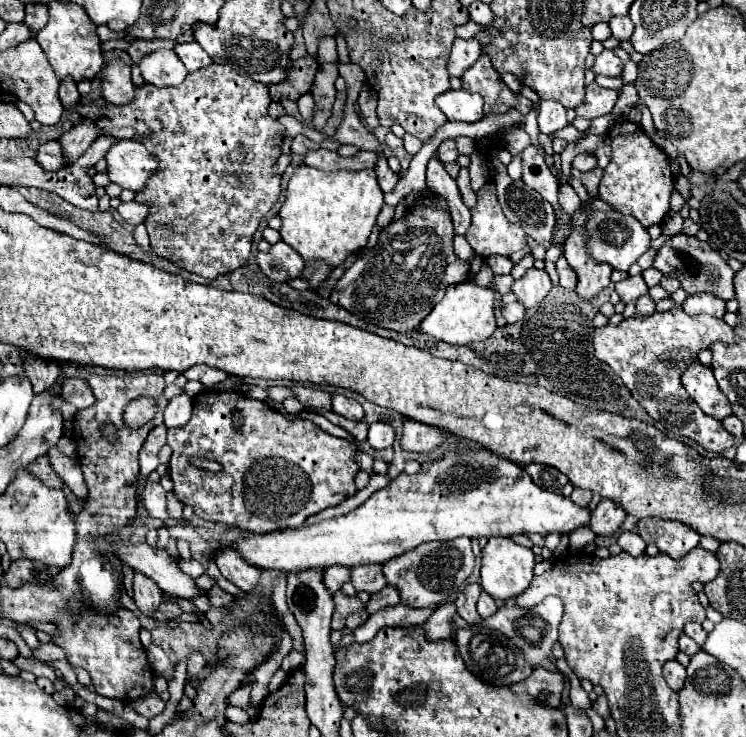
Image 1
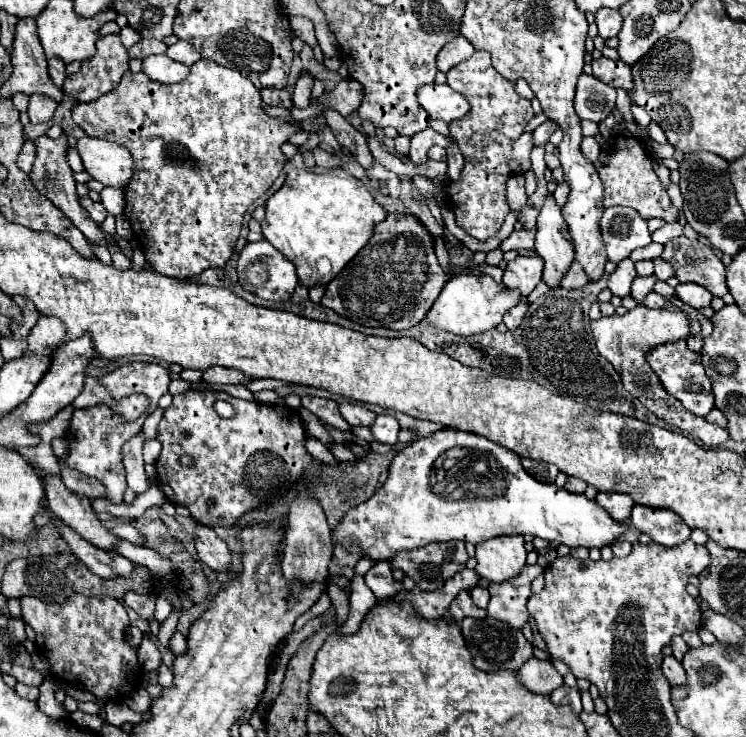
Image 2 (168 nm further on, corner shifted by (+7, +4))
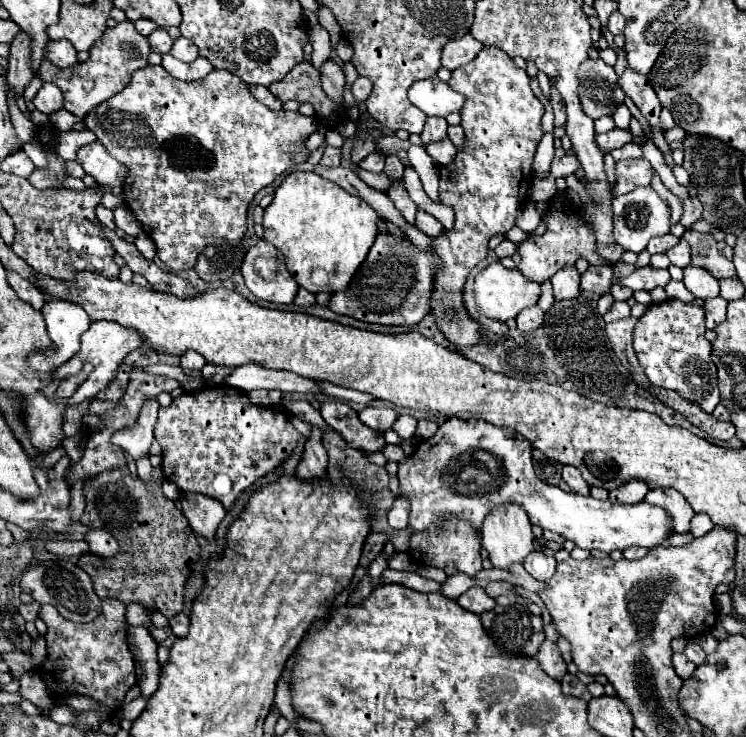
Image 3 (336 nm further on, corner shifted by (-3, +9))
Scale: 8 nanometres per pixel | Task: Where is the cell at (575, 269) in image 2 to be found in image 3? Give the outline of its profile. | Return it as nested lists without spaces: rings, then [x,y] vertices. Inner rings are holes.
[[[609,265],[589,267],[581,275],[581,289],[583,291],[591,291],[597,295],[609,295],[611,285],[613,285],[613,271]]]

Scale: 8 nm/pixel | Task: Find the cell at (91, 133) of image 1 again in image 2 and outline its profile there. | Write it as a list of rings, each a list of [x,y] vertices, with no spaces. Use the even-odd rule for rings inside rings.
[[[61,134],[61,136],[55,138],[55,140],[49,138],[49,136],[37,138],[37,140],[35,140],[35,144],[37,144],[37,160],[35,160],[33,170],[29,172],[29,176],[31,176],[33,184],[35,184],[35,188],[37,188],[41,194],[49,196],[49,200],[51,200],[59,210],[63,210],[69,220],[73,220],[73,224],[85,234],[87,240],[93,240],[93,242],[97,242],[97,244],[105,244],[105,242],[103,242],[103,232],[101,232],[99,226],[91,220],[91,216],[85,212],[85,208],[81,208],[81,204],[79,204],[79,196],[77,196],[77,192],[75,192],[73,170],[71,170],[69,164],[67,164],[67,148],[69,148],[69,146],[67,146],[67,140],[69,140],[67,134]]]

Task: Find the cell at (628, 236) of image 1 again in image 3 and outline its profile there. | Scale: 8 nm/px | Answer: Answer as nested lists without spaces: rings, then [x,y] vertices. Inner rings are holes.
[[[649,185],[647,187],[637,187],[627,195],[613,197],[611,199],[611,209],[613,209],[613,223],[615,223],[615,229],[613,229],[615,241],[627,251],[641,253],[649,239],[659,237],[663,233],[669,233],[669,229],[671,229],[669,203],[665,199],[661,199]]]

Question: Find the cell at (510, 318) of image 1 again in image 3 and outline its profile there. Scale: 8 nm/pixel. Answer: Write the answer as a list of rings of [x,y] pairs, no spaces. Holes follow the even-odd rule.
[[[535,305],[535,307],[529,307],[529,309],[523,309],[519,315],[517,315],[517,329],[529,333],[529,331],[535,331],[543,325],[543,319],[545,319],[545,313]]]

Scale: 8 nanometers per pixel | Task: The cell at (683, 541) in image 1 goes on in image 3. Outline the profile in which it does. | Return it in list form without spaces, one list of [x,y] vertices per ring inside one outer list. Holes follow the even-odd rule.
[[[651,489],[645,497],[647,503],[663,507],[673,517],[673,527],[677,533],[689,531],[689,521],[695,515],[691,505],[675,489]]]

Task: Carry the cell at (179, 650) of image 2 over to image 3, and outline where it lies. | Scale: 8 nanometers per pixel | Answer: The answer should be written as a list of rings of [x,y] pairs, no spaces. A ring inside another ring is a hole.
[[[177,613],[169,619],[169,625],[175,637],[183,637],[189,631],[189,617],[185,613]]]

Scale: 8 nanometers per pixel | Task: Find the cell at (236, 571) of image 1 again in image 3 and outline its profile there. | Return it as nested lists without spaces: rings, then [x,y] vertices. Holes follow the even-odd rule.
[[[181,493],[179,503],[191,529],[211,541],[217,525],[227,515],[227,509],[223,507],[223,503],[207,495],[195,495],[195,493]]]

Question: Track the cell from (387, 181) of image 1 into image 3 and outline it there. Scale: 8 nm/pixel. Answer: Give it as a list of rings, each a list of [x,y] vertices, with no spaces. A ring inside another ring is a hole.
[[[327,59],[321,69],[321,83],[323,83],[323,91],[335,99],[337,103],[343,105],[343,87],[345,87],[345,75],[343,75],[343,69],[333,61],[333,59]]]

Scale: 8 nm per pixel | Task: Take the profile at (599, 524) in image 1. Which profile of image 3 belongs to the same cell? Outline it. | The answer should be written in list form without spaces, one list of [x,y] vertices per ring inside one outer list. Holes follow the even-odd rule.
[[[627,481],[621,487],[609,491],[611,503],[641,503],[647,495],[649,487],[643,481]]]

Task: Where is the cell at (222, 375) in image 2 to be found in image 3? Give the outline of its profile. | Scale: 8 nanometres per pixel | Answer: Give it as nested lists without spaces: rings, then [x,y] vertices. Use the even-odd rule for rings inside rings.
[[[243,365],[237,367],[229,377],[227,377],[227,385],[241,389],[241,391],[251,391],[251,389],[279,389],[283,393],[313,393],[319,395],[323,393],[321,385],[313,379],[305,379],[301,375],[295,373],[287,373],[287,371],[267,371],[263,367],[255,367],[255,365]]]

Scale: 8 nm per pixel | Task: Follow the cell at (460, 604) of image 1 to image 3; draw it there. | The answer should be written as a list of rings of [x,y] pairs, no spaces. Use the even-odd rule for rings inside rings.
[[[473,587],[471,591],[463,593],[463,595],[457,599],[457,603],[459,603],[463,609],[467,609],[467,611],[471,611],[471,613],[475,613],[475,615],[481,615],[481,613],[485,613],[485,611],[491,611],[491,609],[495,607],[495,599],[491,599],[491,597],[485,593],[485,589],[479,589],[479,587]]]

